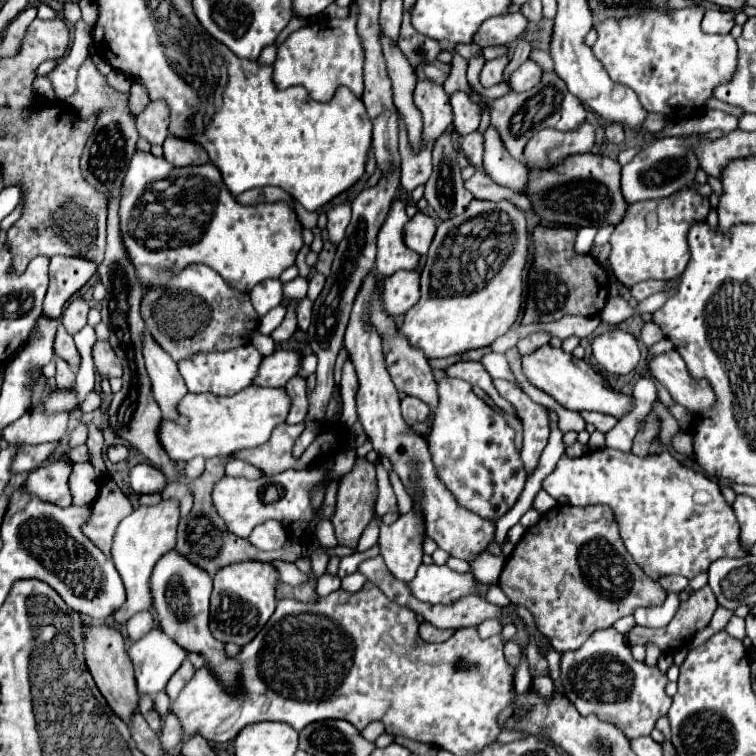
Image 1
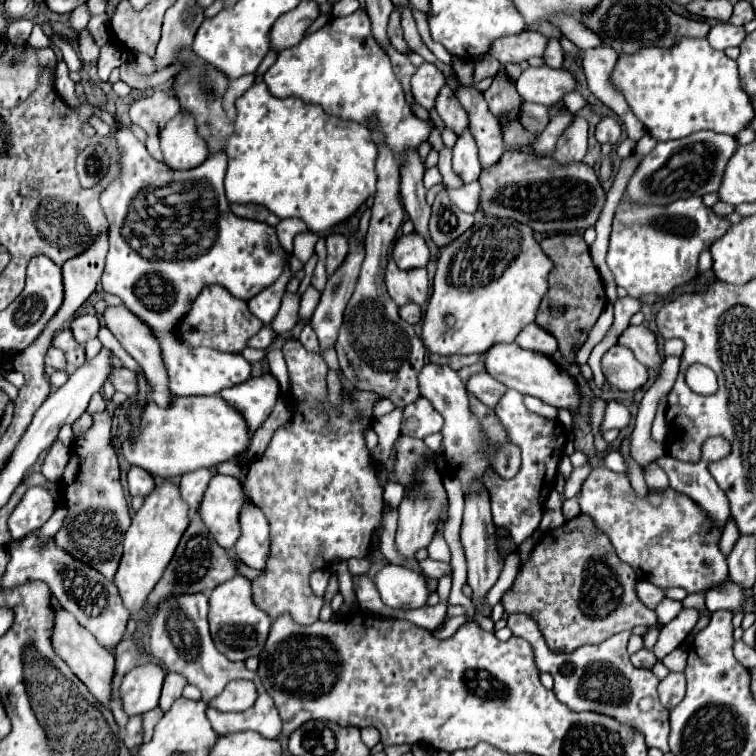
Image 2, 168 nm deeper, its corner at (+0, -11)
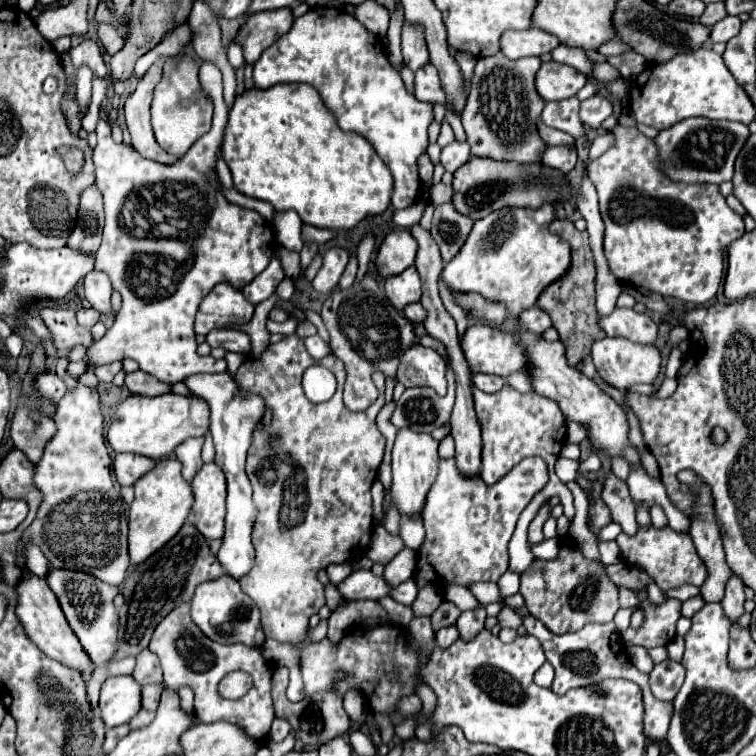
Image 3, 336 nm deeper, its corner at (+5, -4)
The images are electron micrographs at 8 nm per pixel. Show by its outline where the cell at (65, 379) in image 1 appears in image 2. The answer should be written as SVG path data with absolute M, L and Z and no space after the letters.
M50 347L48 353L46 353L46 365L48 367L54 367L56 371L64 371L68 373L68 365L66 365L66 359L64 359L64 353L56 347Z

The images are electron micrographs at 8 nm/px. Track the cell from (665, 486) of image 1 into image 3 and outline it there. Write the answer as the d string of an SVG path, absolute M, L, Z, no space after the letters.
M653 526L645 528L645 530L639 528L639 532L635 536L619 534L617 544L621 548L621 558L627 564L633 564L635 568L641 568L643 572L647 572L661 590L671 590L681 584L701 586L703 580L707 578L705 564L703 564L703 560L699 560L699 554L695 552L691 536L675 532L669 526L663 530L657 530Z

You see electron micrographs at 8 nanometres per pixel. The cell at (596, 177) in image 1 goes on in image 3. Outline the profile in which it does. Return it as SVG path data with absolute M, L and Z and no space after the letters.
M471 158L463 168L453 174L453 206L459 214L479 220L499 210L503 206L527 206L539 208L547 202L557 202L559 198L569 196L569 182L561 172L555 172L549 166L541 164L517 164L517 162L499 162L487 158Z

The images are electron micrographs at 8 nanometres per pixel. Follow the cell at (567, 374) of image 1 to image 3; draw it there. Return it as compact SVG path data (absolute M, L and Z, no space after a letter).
M473 324L465 330L461 348L473 374L483 372L505 378L511 372L519 372L519 364L523 364L523 356L519 356L519 348L515 348L511 336L503 336L503 332L495 332L483 324Z

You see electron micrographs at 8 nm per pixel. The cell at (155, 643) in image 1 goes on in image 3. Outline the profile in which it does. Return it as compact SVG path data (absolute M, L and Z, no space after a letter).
M115 676L101 688L99 712L107 728L129 724L129 720L141 710L141 686L133 676Z

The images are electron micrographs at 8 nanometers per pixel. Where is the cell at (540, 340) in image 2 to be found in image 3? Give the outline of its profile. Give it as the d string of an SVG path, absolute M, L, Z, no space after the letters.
M535 306L535 308L527 308L521 312L519 324L523 324L523 328L531 328L531 332L543 334L551 326L551 318L547 312L543 312L539 306Z

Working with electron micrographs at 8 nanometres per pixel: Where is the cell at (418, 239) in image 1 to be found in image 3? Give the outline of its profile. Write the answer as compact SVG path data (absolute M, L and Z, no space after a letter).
M393 230L391 234L387 234L375 260L379 276L389 278L401 274L405 268L413 266L415 252L417 244L409 230Z

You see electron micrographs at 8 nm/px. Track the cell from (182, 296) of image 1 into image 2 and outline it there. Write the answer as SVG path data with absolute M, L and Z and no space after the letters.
M208 285L192 301L190 311L180 319L174 333L178 341L188 347L210 347L226 353L242 353L246 349L246 343L260 331L260 327L260 319L248 311L246 301L236 299L220 285Z

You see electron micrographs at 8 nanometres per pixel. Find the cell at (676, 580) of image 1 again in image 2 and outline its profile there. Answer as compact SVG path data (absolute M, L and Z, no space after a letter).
M638 583L636 589L638 589L636 593L638 593L640 601L644 601L646 607L650 607L650 609L656 609L658 603L660 603L662 599L666 599L666 593L664 593L660 587L656 587L656 585L650 585L650 583Z

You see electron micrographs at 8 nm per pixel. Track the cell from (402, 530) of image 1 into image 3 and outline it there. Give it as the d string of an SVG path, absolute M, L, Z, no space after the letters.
M399 428L397 438L391 450L393 456L393 486L391 494L397 504L397 510L403 514L413 514L423 510L423 500L427 498L427 492L435 480L439 454L437 454L439 442L431 434L419 434L411 428Z

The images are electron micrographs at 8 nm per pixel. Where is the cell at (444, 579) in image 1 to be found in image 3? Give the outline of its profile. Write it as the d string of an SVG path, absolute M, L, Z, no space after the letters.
M355 570L335 588L345 600L379 600L391 592L385 578L373 576L371 570Z

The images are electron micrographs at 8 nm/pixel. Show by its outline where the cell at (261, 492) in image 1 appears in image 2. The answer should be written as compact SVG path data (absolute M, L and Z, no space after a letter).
M216 473L210 479L204 503L200 505L200 517L222 547L232 549L238 541L242 533L240 513L248 503L250 499L244 495L242 483L236 477Z

